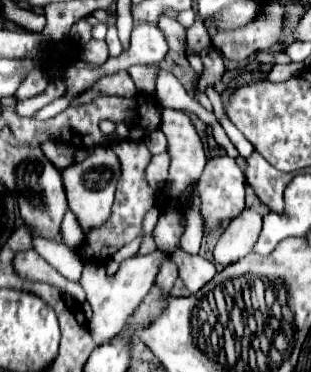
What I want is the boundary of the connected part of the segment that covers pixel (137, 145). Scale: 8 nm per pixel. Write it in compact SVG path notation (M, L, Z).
M117 139L117 141L111 143L111 149L117 153L117 157L121 161L121 181L116 187L115 203L113 203L111 217L101 227L95 227L93 231L89 231L87 237L85 237L85 243L77 249L79 259L83 259L85 263L101 263L103 265L123 245L133 241L141 233L143 215L147 213L147 209L155 201L155 191L145 181L145 167L151 159L151 153L145 147L145 143L143 141L131 141L131 139Z

